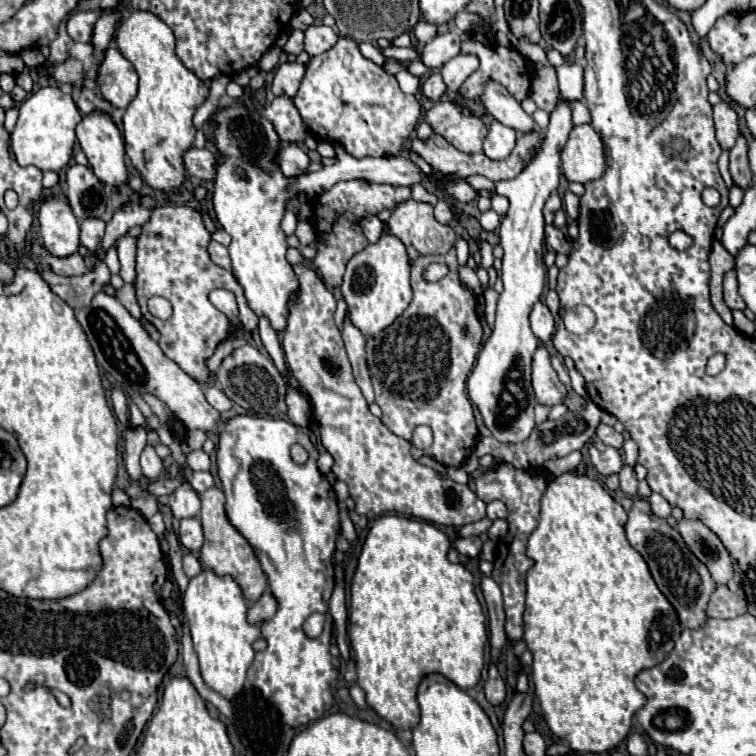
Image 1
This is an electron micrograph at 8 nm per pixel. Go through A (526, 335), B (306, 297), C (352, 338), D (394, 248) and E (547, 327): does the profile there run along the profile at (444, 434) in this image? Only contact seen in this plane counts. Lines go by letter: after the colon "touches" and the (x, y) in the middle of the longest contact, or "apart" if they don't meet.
A: touches (469, 374)
B: touches (392, 431)
C: touches (368, 371)
D: touches (404, 309)
E: apart

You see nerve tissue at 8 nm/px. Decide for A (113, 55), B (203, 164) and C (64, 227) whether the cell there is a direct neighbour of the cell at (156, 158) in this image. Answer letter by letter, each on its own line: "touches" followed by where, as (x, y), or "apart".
A: touches (135, 71)
B: touches (181, 160)
C: apart

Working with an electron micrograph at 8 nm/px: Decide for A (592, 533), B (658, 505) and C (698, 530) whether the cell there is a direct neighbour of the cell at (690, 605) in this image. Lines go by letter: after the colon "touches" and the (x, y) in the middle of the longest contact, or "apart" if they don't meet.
A: touches (650, 571)
B: touches (653, 512)
C: touches (695, 556)

